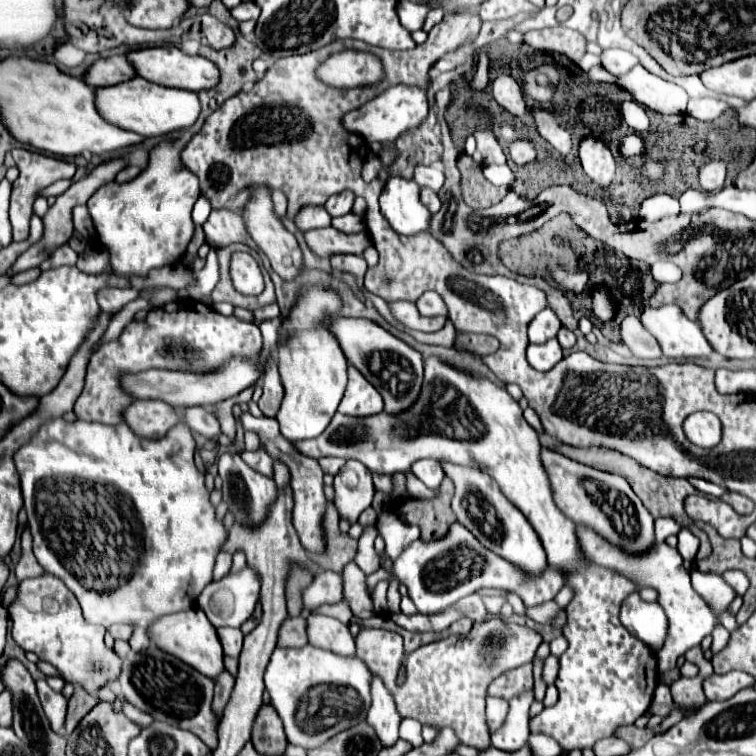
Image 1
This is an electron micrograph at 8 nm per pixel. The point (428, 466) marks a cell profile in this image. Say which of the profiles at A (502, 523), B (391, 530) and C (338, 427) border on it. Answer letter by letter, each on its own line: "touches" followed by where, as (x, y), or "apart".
A: touches (441, 468)
B: apart
C: touches (421, 459)

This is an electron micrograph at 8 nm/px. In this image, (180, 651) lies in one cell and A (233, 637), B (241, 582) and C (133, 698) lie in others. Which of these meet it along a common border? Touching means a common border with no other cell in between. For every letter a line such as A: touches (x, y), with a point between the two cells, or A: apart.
A: touches (219, 640)
B: touches (206, 615)
C: touches (182, 661)

